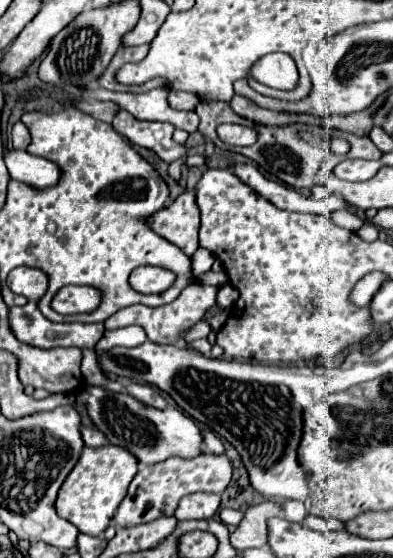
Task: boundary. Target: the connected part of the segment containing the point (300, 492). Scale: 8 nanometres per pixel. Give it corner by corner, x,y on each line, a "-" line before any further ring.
152,341
132,349
114,347
102,353
100,367
106,375
134,377
134,381
156,385
192,419
214,429
216,435
236,447
250,475
250,483
258,493
300,501
310,497
304,471
296,461
296,447
302,433
302,403
316,395
318,399
324,399
336,389
346,389
346,379
340,381
338,375
334,375
336,369
254,365
212,359
190,347
156,345

